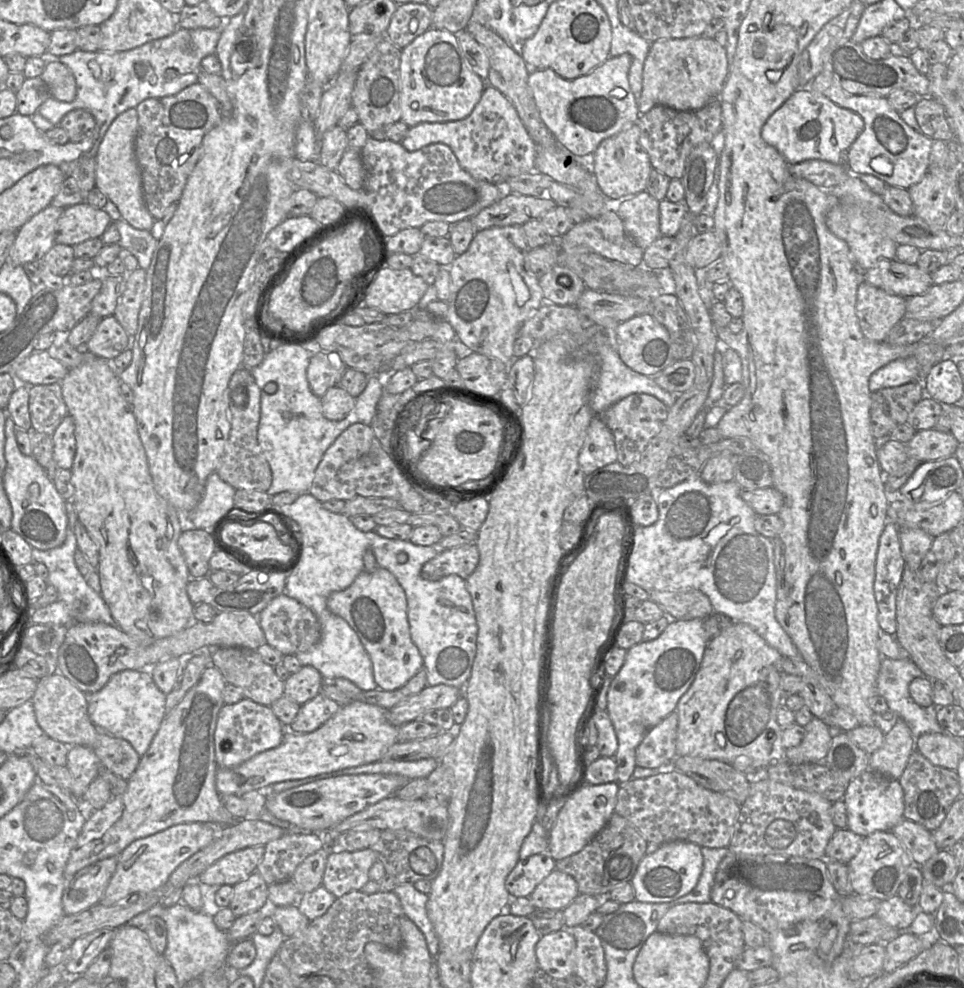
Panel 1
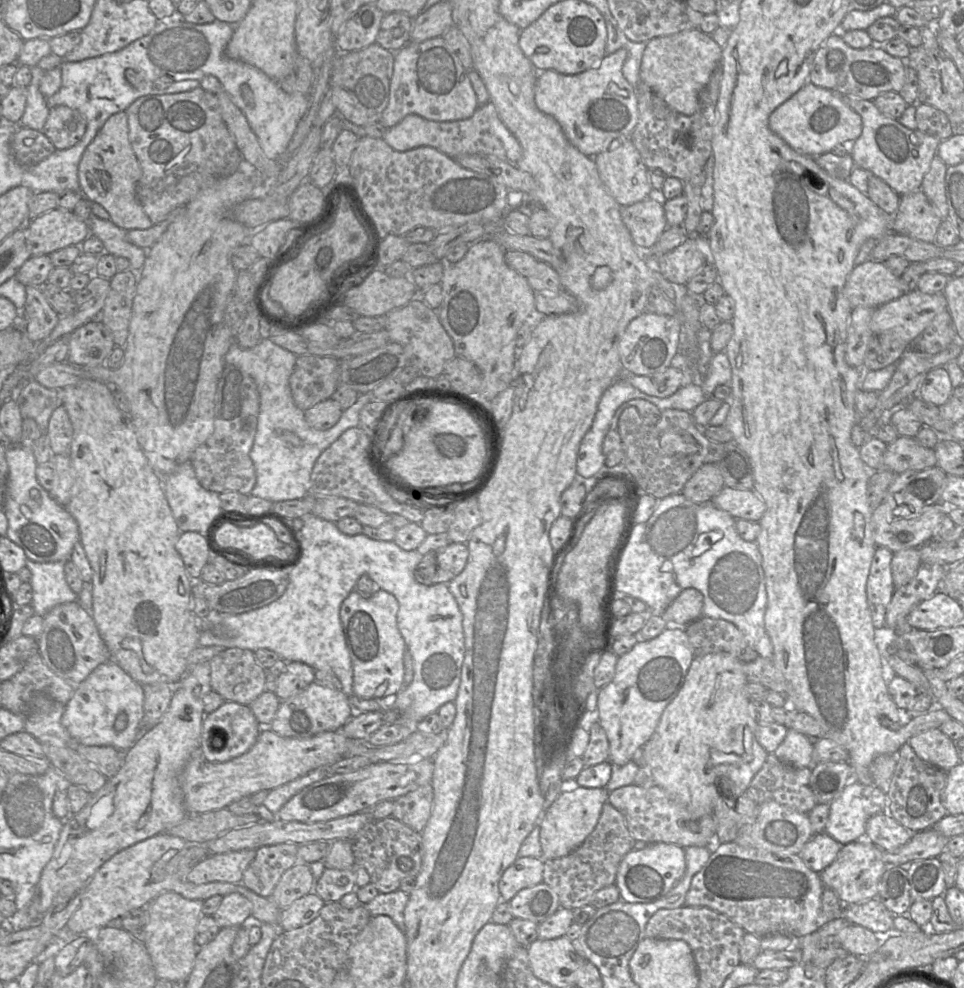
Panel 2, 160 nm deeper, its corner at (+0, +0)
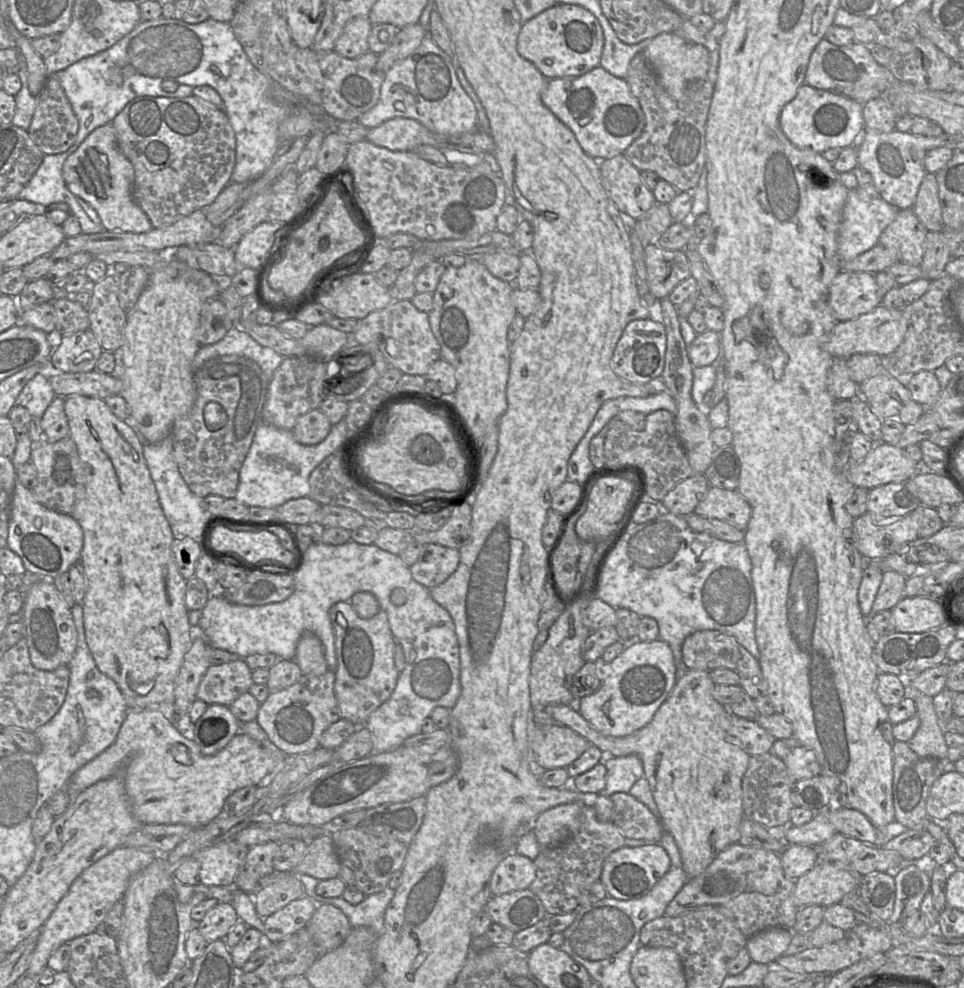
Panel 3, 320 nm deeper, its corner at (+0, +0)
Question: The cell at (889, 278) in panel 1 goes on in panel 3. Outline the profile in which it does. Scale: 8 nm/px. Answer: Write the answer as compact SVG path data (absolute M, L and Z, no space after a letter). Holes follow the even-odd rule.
M841 271L829 289L829 305L838 322L858 318L881 305L883 296L875 275Z

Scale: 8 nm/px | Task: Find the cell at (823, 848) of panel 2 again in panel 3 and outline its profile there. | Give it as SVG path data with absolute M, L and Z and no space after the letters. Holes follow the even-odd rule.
M788 844L781 854L781 863L785 876L795 881L815 867L817 853L814 846Z

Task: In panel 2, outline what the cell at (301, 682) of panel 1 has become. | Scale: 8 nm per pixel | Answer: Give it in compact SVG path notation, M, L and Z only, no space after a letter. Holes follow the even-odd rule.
M287 662L285 670L277 677L275 694L286 700L303 691L315 681L315 670L303 662Z

